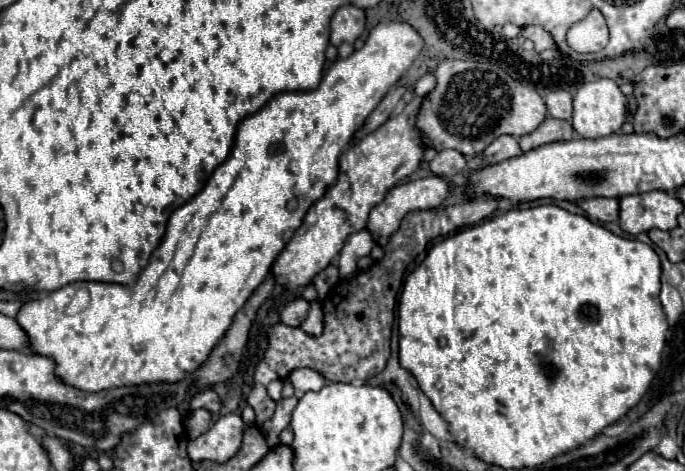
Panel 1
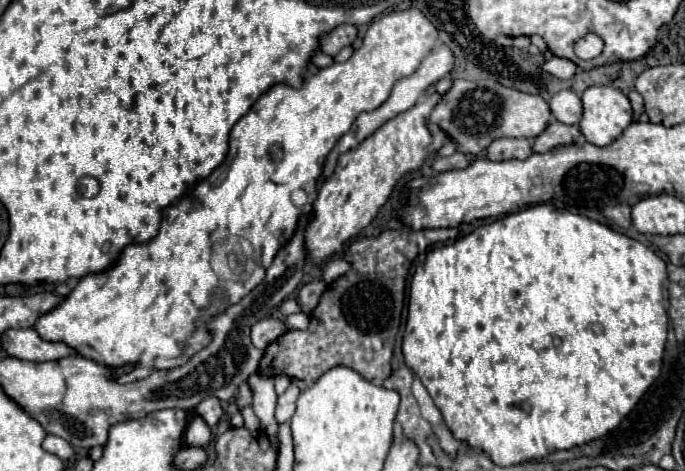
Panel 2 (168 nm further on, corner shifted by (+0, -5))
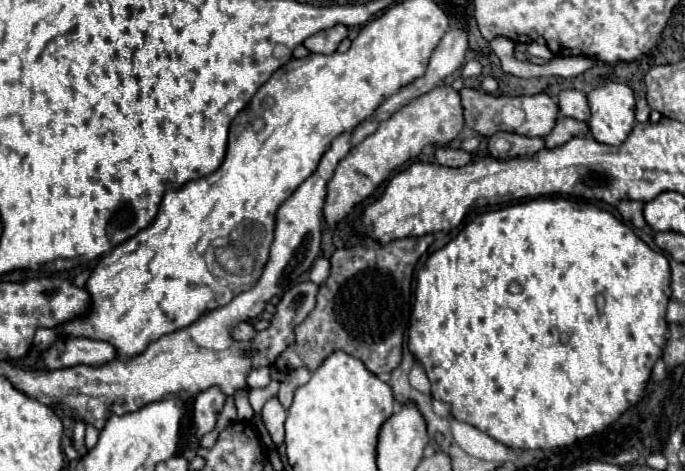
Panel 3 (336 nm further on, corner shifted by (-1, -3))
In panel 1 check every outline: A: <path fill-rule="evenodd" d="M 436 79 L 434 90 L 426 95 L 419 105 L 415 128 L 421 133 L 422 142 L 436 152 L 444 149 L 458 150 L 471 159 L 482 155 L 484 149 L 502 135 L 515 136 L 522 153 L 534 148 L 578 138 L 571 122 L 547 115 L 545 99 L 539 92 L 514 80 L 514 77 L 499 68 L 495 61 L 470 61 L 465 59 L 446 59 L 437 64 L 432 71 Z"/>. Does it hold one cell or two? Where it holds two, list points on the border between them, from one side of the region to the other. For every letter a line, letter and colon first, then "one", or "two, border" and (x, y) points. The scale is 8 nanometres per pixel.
A: two, border (547, 115), (532, 131), (516, 138)

